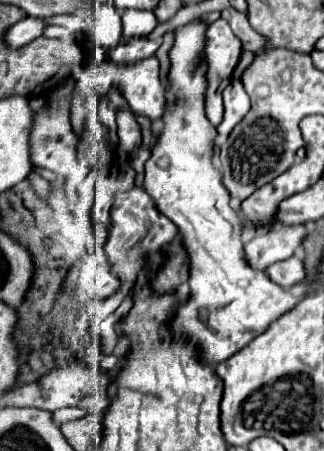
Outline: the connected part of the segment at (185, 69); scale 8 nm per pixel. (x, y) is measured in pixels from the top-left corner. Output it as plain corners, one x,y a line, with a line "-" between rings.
194,17
190,23
174,31
174,45
168,51
170,71
166,87
166,105
164,115
160,117
160,129
150,151
150,159
144,165
146,169
144,189
146,193
150,193
156,209
178,227
182,245
186,249
186,255
190,257
190,279
188,279
190,299
178,309
172,321
172,329
180,331
182,337
190,337
190,341
198,345
202,361
220,363
232,357
244,345
248,345
256,335
260,335
266,329
266,325
276,321
282,313
290,311
300,301
300,295
292,295
290,291
272,283
264,271
252,269
244,257
242,243
244,223
238,219
236,211
228,205
230,197
226,187
222,185
222,173
220,169
216,169
212,161
218,131
204,113
204,91
208,73
204,49
208,27
210,27
208,21
204,21
202,17

